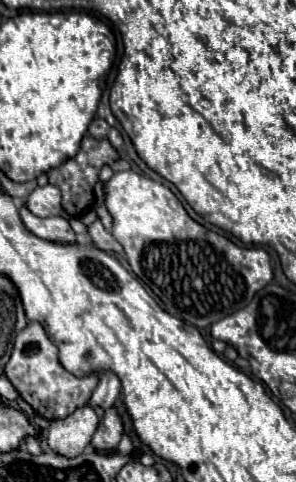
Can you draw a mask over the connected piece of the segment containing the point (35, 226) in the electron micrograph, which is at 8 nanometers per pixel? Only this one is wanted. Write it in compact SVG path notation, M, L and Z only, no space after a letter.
M22 206L20 208L20 218L22 218L24 226L32 234L36 234L38 238L52 240L52 242L74 242L76 240L74 230L70 228L68 220L62 218L62 216L56 216L56 218L38 218L26 206Z

